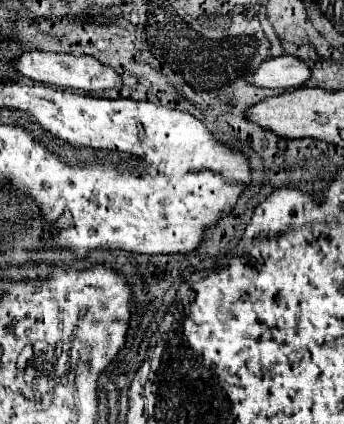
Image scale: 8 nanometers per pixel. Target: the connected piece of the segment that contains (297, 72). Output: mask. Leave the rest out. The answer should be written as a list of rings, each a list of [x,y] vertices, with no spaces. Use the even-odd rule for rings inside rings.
[[[278,56],[262,62],[254,74],[246,76],[246,80],[254,86],[292,90],[306,86],[306,82],[310,80],[310,66],[294,56]]]

